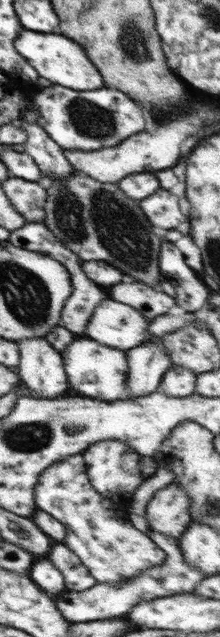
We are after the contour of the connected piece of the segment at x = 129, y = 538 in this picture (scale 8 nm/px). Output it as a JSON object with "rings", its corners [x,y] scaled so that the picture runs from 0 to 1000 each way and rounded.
{"rings":[[[368,713],[291,717],[286,722],[186,741],[155,779],[177,801],[209,802],[295,826],[300,838],[282,854],[332,865],[368,878],[373,887],[405,895],[405,901],[459,915],[559,915],[577,906],[605,909],[668,893],[736,887],[755,876],[755,868],[723,862],[668,838],[605,827],[586,813],[550,815],[523,802],[523,793],[505,796],[505,783],[464,779],[414,761]]]}

